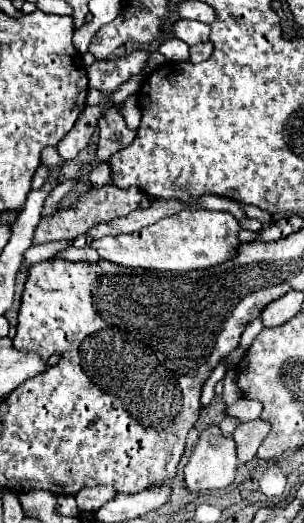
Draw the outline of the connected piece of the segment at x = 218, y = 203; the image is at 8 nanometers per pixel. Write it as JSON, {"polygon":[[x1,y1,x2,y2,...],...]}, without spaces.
{"polygon":[[204,197,202,201,204,201,204,207,206,207,206,209,212,209,212,211,228,211,228,213,232,213,238,221,246,219,244,209,242,209,238,203,234,203,232,199,222,199,222,197]]}

